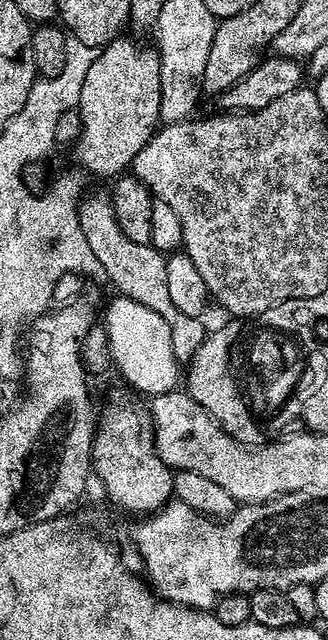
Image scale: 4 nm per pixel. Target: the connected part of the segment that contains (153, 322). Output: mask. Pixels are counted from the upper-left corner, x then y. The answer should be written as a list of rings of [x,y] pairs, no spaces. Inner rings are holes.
[[[116,295],[106,312],[104,327],[110,340],[111,359],[134,391],[145,396],[160,396],[174,391],[181,378],[181,366],[173,354],[173,340],[165,318],[133,299]]]

